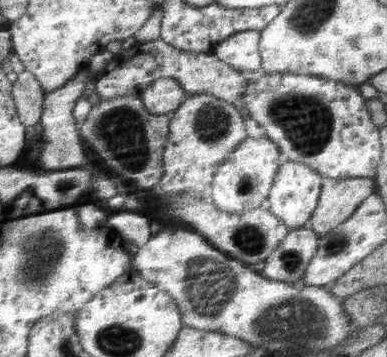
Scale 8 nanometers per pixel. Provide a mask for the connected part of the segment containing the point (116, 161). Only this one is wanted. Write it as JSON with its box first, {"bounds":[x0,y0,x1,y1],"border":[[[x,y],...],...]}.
{"bounds":[81,95,172,189],"border":[[[129,95],[113,99],[102,99],[92,107],[86,121],[81,126],[82,138],[93,154],[109,165],[117,173],[119,180],[133,180],[141,189],[152,189],[166,174],[165,150],[171,136],[172,115],[152,113],[142,97]]]}

